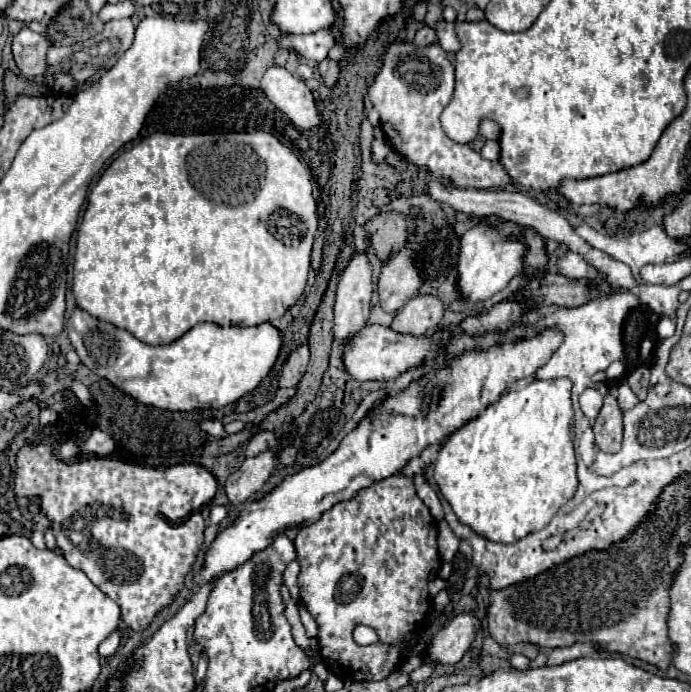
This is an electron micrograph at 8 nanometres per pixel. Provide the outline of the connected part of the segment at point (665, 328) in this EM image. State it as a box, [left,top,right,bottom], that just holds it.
[656,316,674,338]

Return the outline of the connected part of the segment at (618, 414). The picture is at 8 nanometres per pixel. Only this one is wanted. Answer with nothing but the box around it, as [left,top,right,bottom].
[592,396,622,452]

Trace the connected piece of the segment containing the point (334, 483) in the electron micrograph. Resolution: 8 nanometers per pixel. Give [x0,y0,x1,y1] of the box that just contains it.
[194,328,560,584]

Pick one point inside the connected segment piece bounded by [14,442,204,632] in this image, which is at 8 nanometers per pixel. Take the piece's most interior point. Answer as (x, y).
(140, 560)

